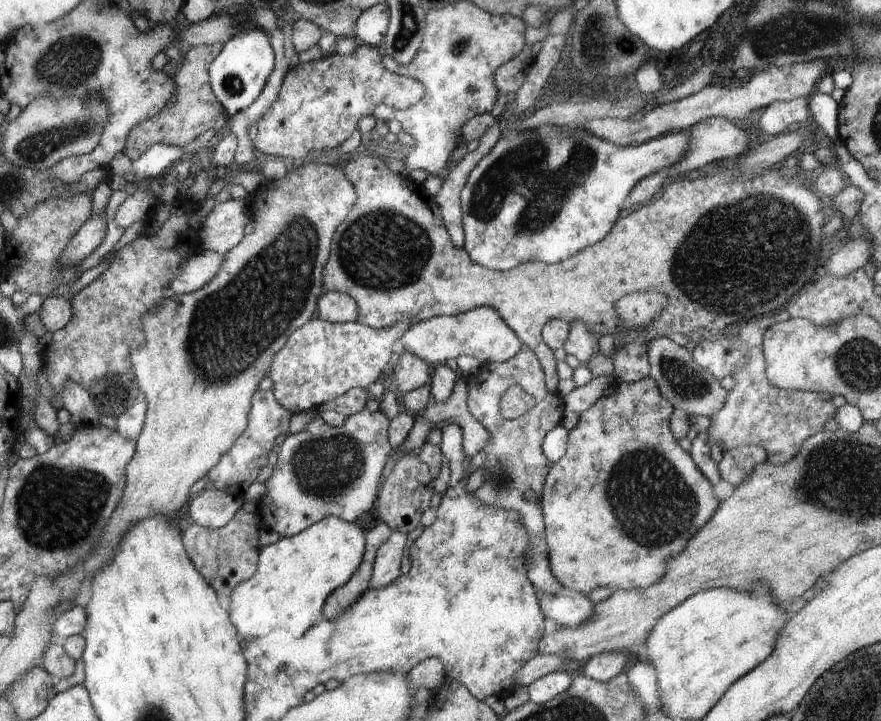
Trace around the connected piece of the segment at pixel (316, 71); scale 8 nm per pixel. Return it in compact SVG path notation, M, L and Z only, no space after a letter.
M358 41L352 54L334 52L317 61L290 66L276 100L257 122L254 148L301 163L314 150L339 147L357 129L358 121L372 115L378 105L405 109L420 102L425 88L416 79L391 73L383 61L377 47Z

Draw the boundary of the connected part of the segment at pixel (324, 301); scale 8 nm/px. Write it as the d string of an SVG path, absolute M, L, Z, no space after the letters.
M323 291L317 302L316 315L329 323L354 323L359 315L356 301L340 291Z

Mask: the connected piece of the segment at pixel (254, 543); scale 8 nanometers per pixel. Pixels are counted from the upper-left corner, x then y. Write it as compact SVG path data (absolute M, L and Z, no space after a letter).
M233 519L222 528L209 529L194 523L181 534L181 539L190 562L205 578L207 584L217 592L217 596L231 598L236 585L248 580L257 571L259 561L259 527L251 527Z

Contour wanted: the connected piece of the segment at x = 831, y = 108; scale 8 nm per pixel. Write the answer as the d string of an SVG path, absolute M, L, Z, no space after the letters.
M816 92L807 98L811 121L833 140L838 139L839 104L829 94Z

